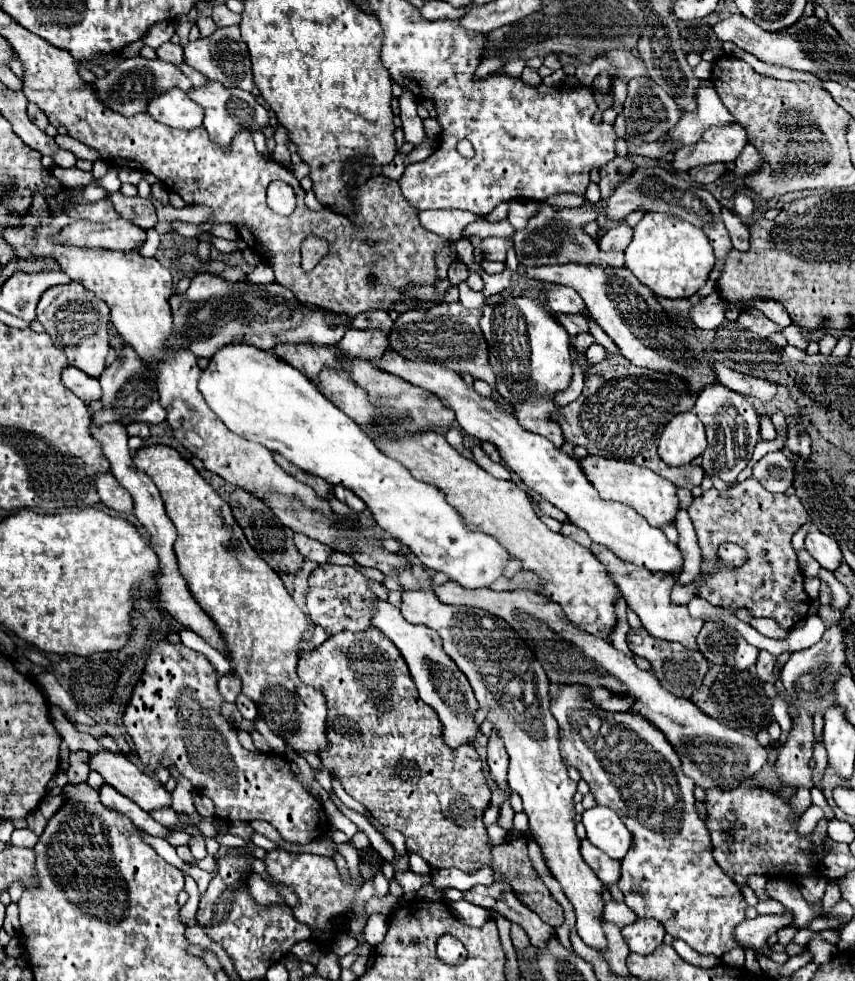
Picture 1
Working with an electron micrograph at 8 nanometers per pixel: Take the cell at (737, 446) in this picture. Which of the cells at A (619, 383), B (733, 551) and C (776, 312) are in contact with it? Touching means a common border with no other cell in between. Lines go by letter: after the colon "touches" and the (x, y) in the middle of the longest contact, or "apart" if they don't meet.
A: touches (695, 401)
B: apart
C: apart

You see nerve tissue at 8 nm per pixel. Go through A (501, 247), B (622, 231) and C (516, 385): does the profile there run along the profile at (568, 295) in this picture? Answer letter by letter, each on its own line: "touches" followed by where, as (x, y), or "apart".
A: apart
B: apart
C: touches (548, 308)

